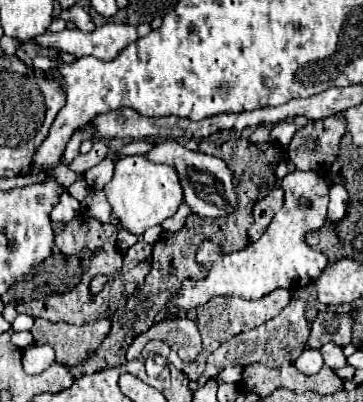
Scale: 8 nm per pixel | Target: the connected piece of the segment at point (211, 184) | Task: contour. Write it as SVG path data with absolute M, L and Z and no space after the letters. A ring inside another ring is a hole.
M175 139L157 141L153 149L145 153L145 157L153 163L167 163L177 171L185 201L193 213L201 217L223 217L223 215L233 213L237 205L237 197L233 191L233 171L223 163L223 159L205 155L201 151L189 151L183 145L179 145Z

